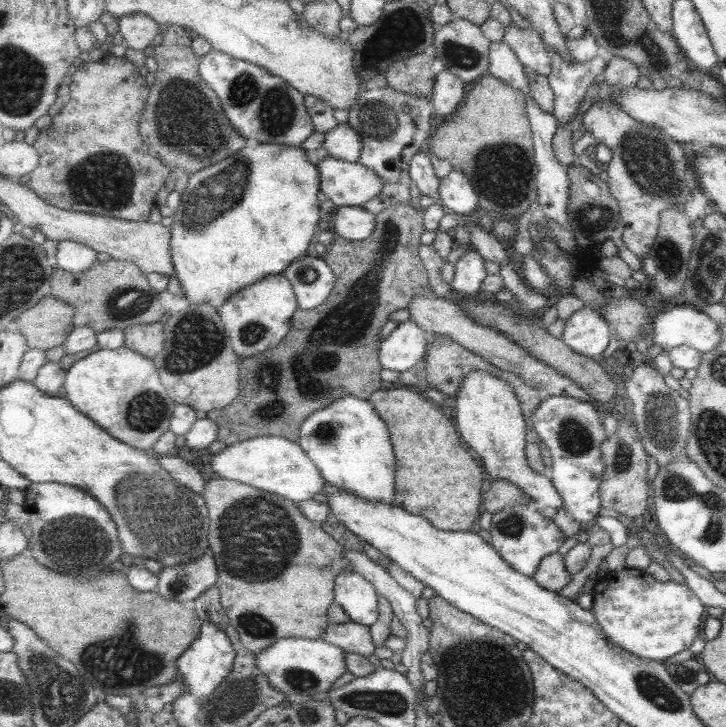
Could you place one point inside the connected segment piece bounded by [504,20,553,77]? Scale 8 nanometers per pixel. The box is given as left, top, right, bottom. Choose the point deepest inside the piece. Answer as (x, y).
(529, 47)

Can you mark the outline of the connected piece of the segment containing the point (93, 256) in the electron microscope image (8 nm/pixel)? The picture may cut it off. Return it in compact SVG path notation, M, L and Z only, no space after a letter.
M75 240L59 241L57 265L65 272L90 271L97 261L97 250Z

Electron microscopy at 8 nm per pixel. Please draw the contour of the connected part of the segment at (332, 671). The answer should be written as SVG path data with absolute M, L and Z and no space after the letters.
M287 637L255 655L257 667L269 677L271 685L283 693L310 697L315 692L327 692L347 672L346 650L321 639Z

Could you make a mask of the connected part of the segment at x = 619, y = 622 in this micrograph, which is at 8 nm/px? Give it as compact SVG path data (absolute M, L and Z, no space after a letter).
M635 568L607 570L591 589L591 613L605 638L639 658L662 662L686 650L695 640L705 607L684 584L659 582Z

